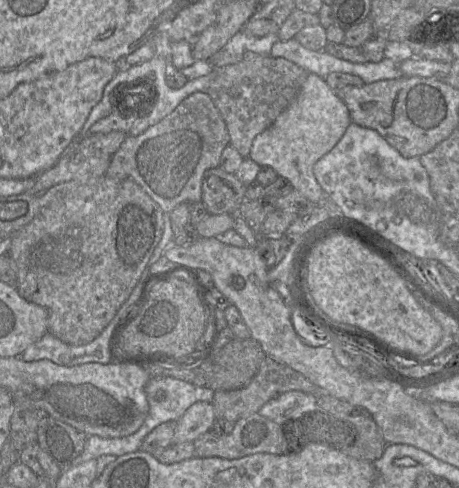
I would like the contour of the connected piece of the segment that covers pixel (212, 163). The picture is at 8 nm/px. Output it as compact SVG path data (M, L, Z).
M205 92L185 98L169 115L139 135L127 135L112 155L105 175L131 179L169 214L181 203L202 201L202 183L208 170L220 166L230 135L220 111Z

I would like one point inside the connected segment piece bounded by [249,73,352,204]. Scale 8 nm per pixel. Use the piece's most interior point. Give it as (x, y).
(315, 121)

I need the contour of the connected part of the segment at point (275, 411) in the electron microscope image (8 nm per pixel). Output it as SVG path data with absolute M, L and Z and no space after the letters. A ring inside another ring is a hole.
M292 390L269 400L257 413L281 425L289 419L317 409L316 394Z

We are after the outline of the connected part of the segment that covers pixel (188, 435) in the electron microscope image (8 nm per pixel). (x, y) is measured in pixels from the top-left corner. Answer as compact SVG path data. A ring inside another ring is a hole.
M196 402L176 422L174 443L193 442L210 431L216 420L212 403Z

